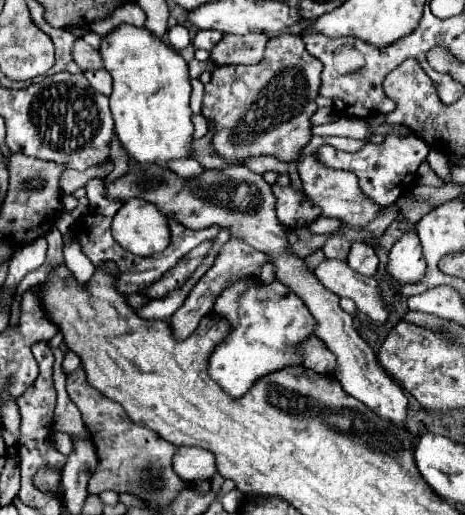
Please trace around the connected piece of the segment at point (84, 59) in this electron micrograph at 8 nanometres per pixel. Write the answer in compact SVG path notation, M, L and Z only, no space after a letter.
M79 39L75 43L75 49L73 49L73 61L83 69L83 71L89 71L89 69L103 69L103 57L97 49L93 49L91 45L87 45L83 39Z

